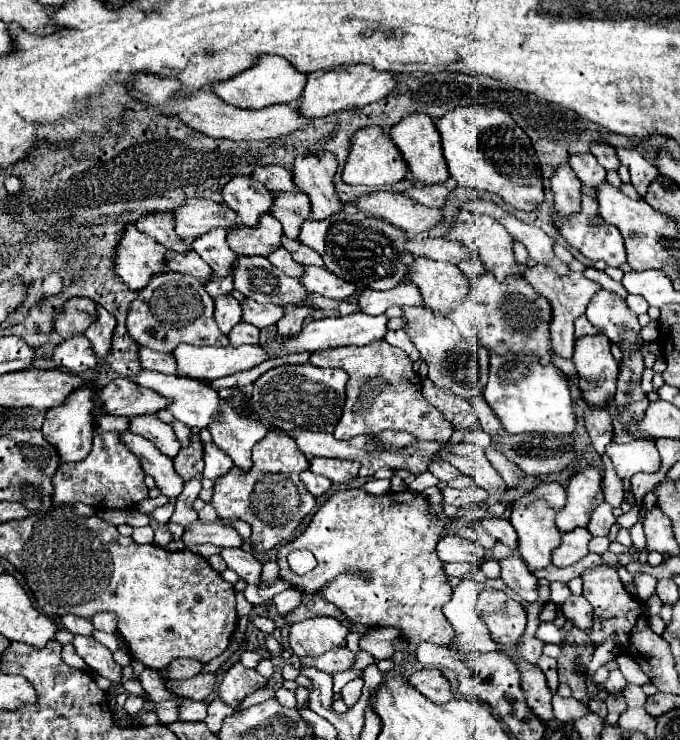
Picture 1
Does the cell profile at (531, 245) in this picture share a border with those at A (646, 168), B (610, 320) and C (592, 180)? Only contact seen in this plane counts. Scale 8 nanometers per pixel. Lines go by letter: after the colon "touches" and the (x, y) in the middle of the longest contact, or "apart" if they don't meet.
A: apart
B: apart
C: apart

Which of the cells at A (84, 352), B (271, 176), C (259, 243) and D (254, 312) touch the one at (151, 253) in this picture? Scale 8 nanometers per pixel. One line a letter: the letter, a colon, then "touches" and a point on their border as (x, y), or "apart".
A: apart
B: apart
C: apart
D: apart

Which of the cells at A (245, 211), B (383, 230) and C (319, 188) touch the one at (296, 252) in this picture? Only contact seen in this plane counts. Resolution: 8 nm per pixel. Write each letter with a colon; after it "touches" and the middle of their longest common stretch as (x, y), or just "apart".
A: apart
B: touches (314, 252)
C: apart

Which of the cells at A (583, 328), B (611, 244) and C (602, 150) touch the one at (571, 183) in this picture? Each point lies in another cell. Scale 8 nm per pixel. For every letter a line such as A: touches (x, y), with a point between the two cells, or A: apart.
A: apart
B: touches (575, 214)
C: apart

